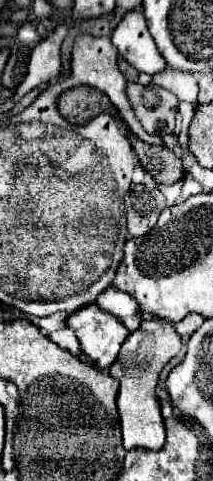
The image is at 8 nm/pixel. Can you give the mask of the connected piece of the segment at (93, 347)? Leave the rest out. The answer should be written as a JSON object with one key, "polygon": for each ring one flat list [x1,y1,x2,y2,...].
{"polygon":[[87,305,87,307,71,313,71,315,67,317,67,325,69,325,71,329,75,329,75,335,77,335,77,339,79,339,79,345,81,345,83,353,85,353,99,369,109,367,109,365,117,359,119,347,121,347,121,343,125,341,125,337,129,335,127,327,125,327,117,317,113,317,111,313,101,311,97,305]]}

